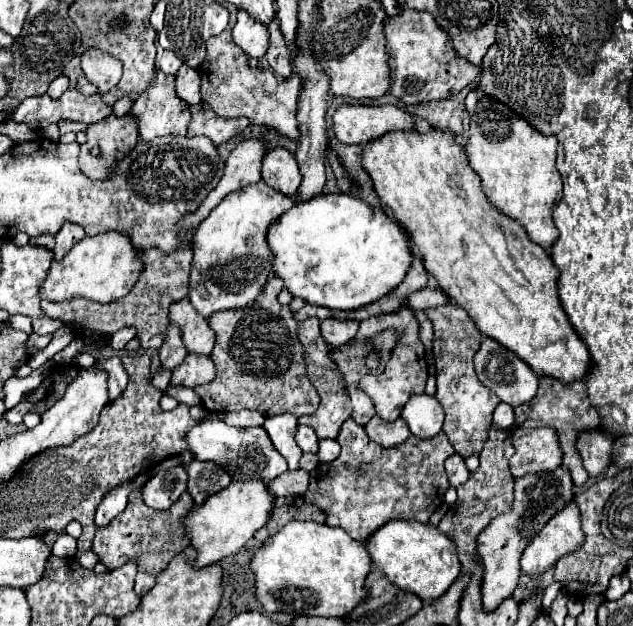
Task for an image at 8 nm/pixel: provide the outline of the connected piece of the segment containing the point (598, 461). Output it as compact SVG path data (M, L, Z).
M587 431L579 435L577 451L589 477L601 477L611 467L613 439L605 437L601 431Z

